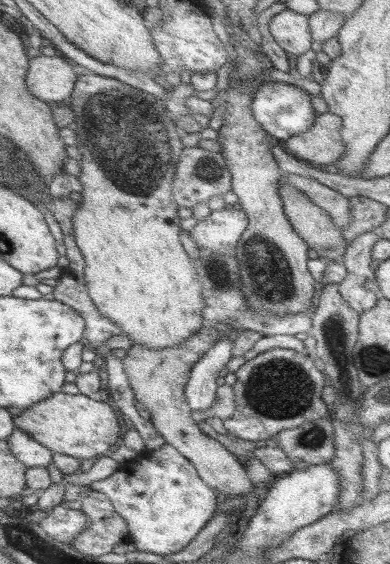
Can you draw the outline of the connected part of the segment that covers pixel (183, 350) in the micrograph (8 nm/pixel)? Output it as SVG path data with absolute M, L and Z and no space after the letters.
M206 323L179 345L164 349L146 349L141 345L131 345L121 359L122 369L134 399L148 411L149 422L155 428L155 432L192 464L198 477L208 487L229 498L251 491L253 482L245 470L243 461L238 460L238 457L228 452L222 444L206 436L198 428L196 424L198 416L188 407L183 390L193 363L216 341L218 336L222 334L232 336L236 330L238 329L233 329L231 325L225 323Z

